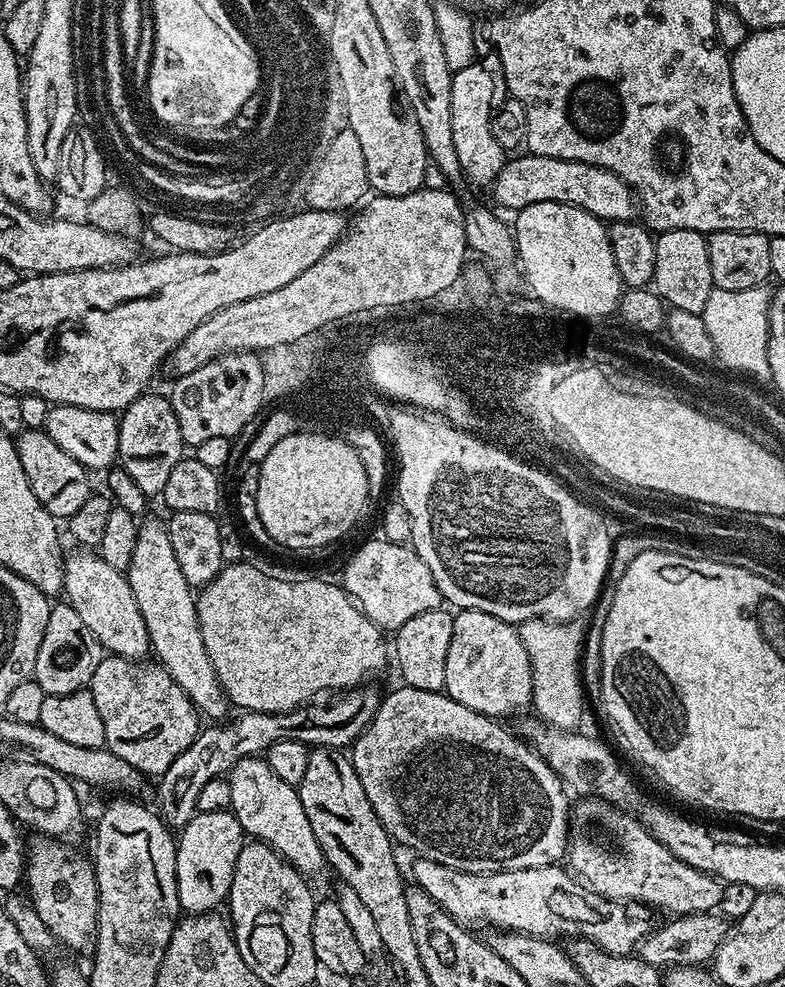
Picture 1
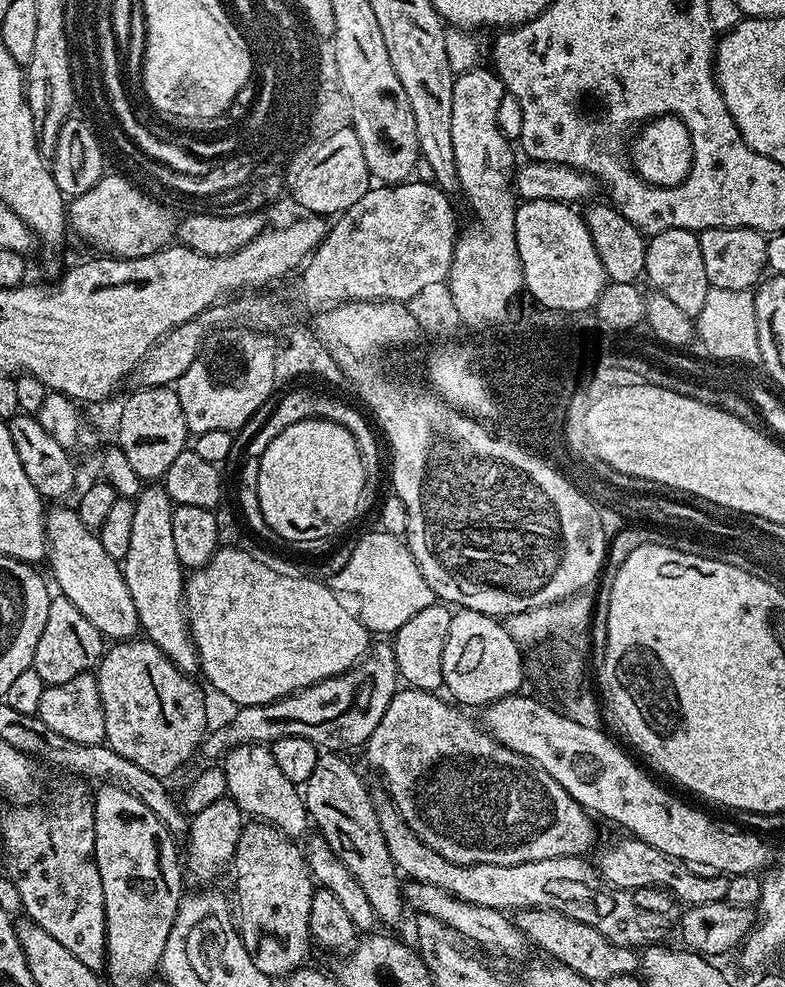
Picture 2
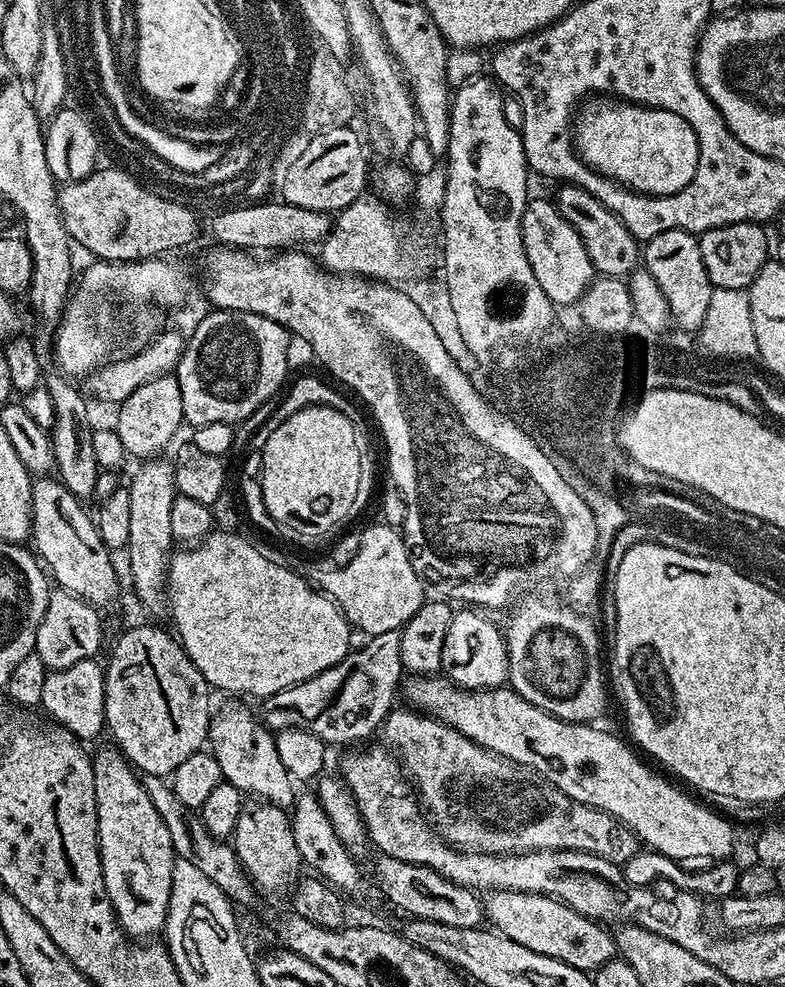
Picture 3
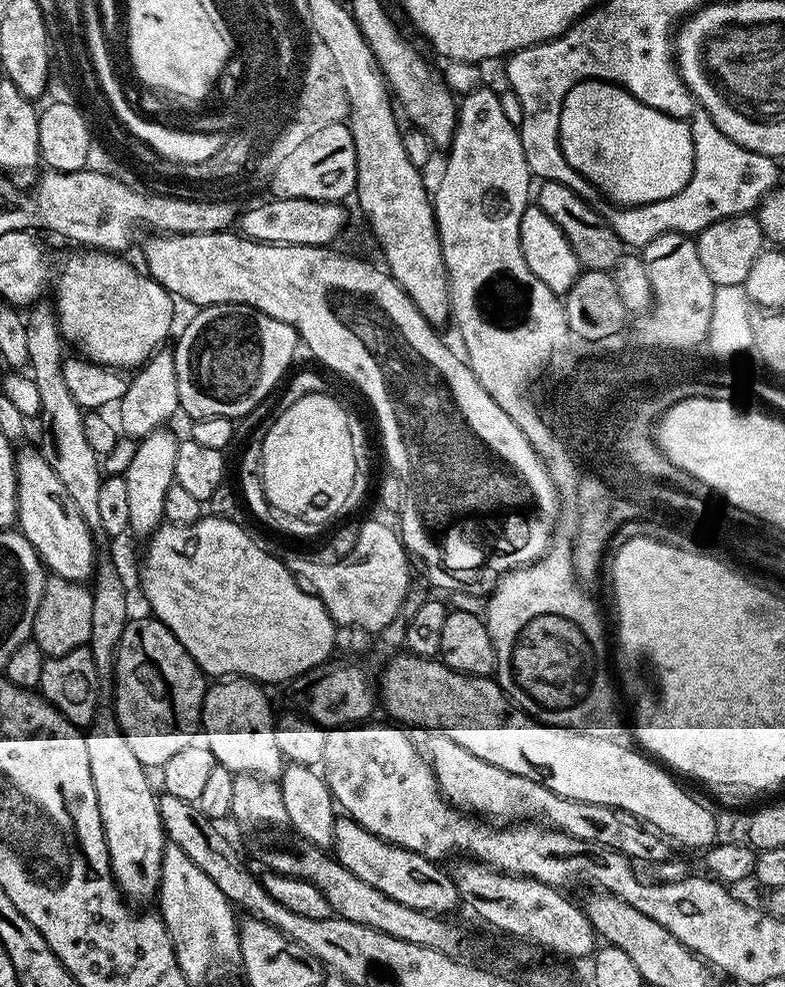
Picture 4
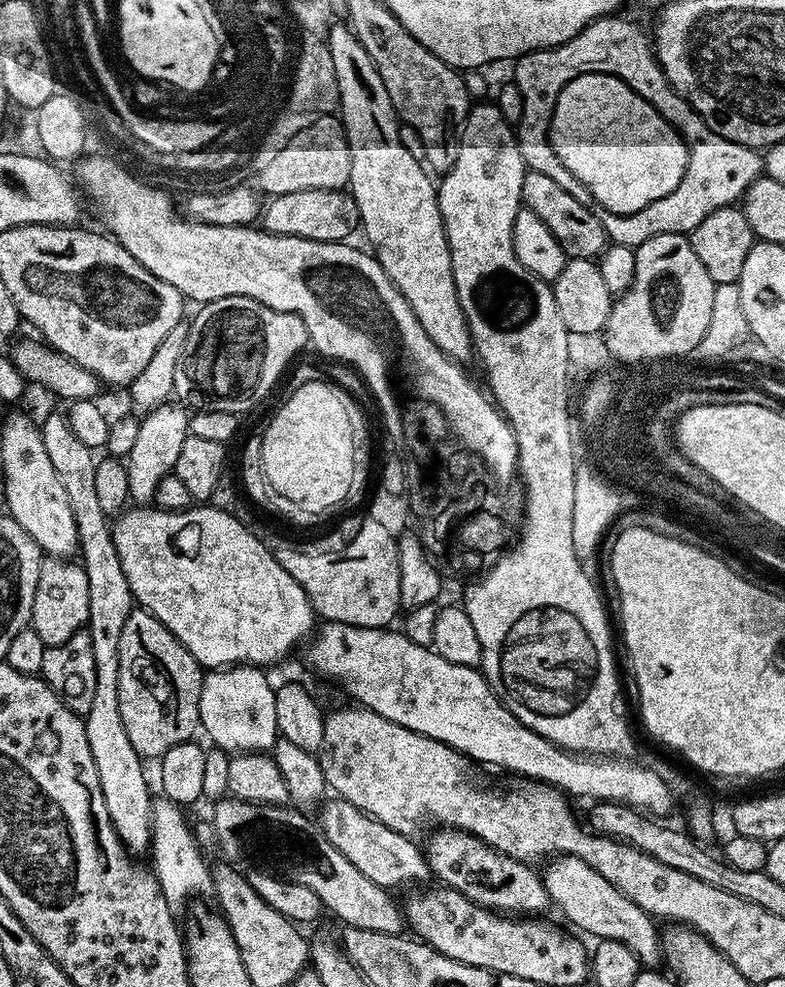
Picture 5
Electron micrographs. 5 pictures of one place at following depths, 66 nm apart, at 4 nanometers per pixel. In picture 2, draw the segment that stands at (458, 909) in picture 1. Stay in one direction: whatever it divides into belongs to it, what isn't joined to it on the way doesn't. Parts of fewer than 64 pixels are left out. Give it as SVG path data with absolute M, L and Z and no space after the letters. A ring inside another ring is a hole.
M384 802L384 805L380 804L376 809L376 814L380 819L380 829L382 830L382 834L386 840L386 850L390 850L390 858L396 863L397 869L409 881L422 881L426 882L430 886L438 886L442 890L446 890L452 896L456 896L462 902L470 902L471 904L477 904L478 906L488 906L490 908L499 908L501 910L519 910L522 908L555 908L557 912L565 912L570 918L574 918L578 922L586 922L586 926L594 926L594 930L598 930L606 937L607 940L612 941L613 944L623 944L625 946L637 946L636 944L643 945L645 942L643 940L648 940L652 936L652 932L660 932L664 927L667 926L668 923L675 921L678 916L677 909L664 909L664 908L655 908L654 905L648 904L639 904L638 901L635 900L633 893L631 891L625 890L623 888L613 888L609 886L602 879L597 865L595 863L587 864L587 859L584 856L563 856L562 858L542 858L538 862L522 862L521 864L515 864L514 866L494 866L493 864L471 864L470 866L462 866L461 864L455 864L454 862L450 862L446 858L442 858L442 854L434 854L434 850L430 850L430 846L426 846L422 843L421 840L418 839L416 835L411 832L407 826L404 824L403 818L396 813L396 809L392 807L391 803Z

